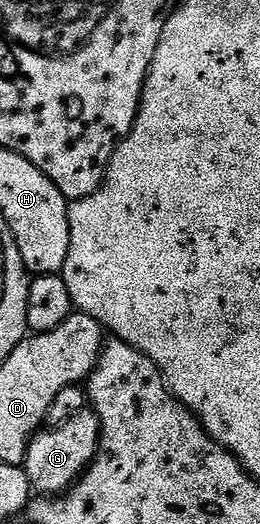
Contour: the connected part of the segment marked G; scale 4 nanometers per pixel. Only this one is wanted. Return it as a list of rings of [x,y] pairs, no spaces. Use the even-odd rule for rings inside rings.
[[[86,408],[66,420],[66,424],[41,429],[32,435],[24,457],[24,471],[31,489],[44,496],[60,496],[80,479],[94,460],[100,446],[100,421],[92,409]]]

